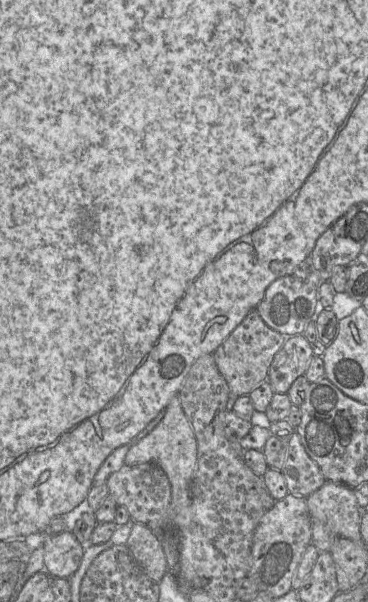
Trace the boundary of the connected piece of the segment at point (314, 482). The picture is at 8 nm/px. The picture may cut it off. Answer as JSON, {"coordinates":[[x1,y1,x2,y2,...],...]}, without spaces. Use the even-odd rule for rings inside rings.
{"coordinates":[[292,435,282,470,288,492,295,496,307,497,326,481,319,466,306,453,299,435]]}

